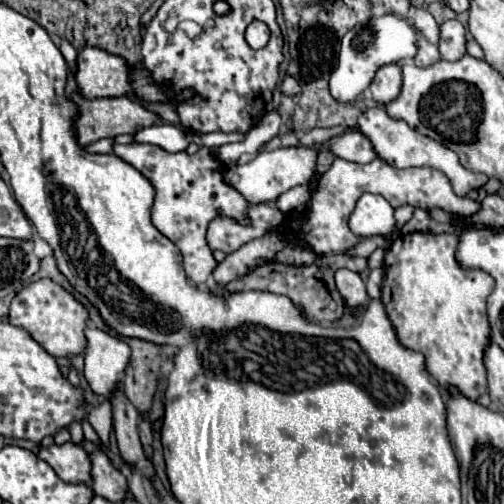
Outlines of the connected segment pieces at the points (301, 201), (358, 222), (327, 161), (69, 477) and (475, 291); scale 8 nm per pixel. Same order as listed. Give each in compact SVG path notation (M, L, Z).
M295 186L295 188L287 190L285 194L281 194L277 198L275 206L279 210L283 210L285 214L289 214L289 212L301 212L301 210L305 210L307 202L309 202L309 186Z
M363 194L349 218L349 226L359 236L377 236L393 234L395 218L391 204L377 194Z
M321 148L321 152L319 152L319 160L317 160L317 172L323 174L323 172L333 164L333 160L335 160L335 156L333 156L329 150Z
M65 442L61 446L53 444L47 448L39 444L37 456L41 460L45 460L49 466L53 466L57 476L63 478L65 482L73 482L73 484L85 482L87 486L91 486L89 454L75 442Z
M414 232L401 234L385 252L385 282L381 300L395 326L401 346L423 352L431 378L443 394L457 388L461 396L477 402L487 392L483 350L489 344L487 296L495 280L475 268L463 268L457 258L457 234Z

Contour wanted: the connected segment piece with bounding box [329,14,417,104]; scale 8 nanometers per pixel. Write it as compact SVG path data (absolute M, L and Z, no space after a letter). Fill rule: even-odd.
M385 14L377 20L369 20L369 22L355 26L341 40L339 66L335 68L329 80L331 96L341 104L353 102L357 96L363 94L365 88L369 88L379 66L385 66L389 62L399 62L401 58L413 58L417 52L415 42L417 42L415 28L411 28L405 22L405 18L395 16L395 14Z

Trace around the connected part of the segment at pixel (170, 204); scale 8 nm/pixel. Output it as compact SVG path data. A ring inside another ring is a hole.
M127 144L127 146L113 146L113 152L135 166L143 176L151 180L155 186L155 204L151 210L151 218L155 228L173 240L179 250L183 252L183 266L185 274L191 282L203 284L213 268L217 266L207 242L205 242L205 230L207 224L215 216L233 216L241 224L249 224L247 220L247 200L229 184L223 182L221 164L215 160L211 148L199 148L193 156L187 152L165 152L163 148L151 146L151 144Z

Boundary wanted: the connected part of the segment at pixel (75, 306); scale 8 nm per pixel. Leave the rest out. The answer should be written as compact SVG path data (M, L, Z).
M41 278L29 286L25 286L11 302L9 310L11 324L23 328L37 344L45 348L51 356L67 356L73 358L83 352L85 348L85 320L87 310L79 304L71 294L67 294L61 286L57 286L49 278Z

